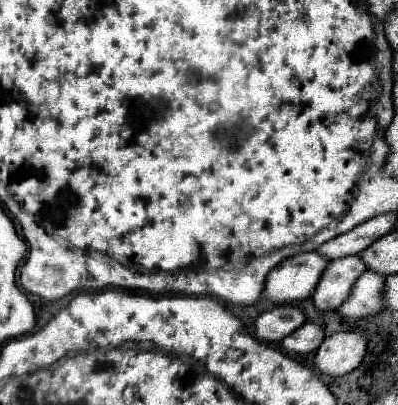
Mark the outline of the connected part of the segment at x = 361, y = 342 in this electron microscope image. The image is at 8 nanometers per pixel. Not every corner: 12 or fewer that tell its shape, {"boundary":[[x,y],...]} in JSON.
{"boundary":[[340,331],[322,341],[316,367],[346,375],[366,355],[366,337]]}

